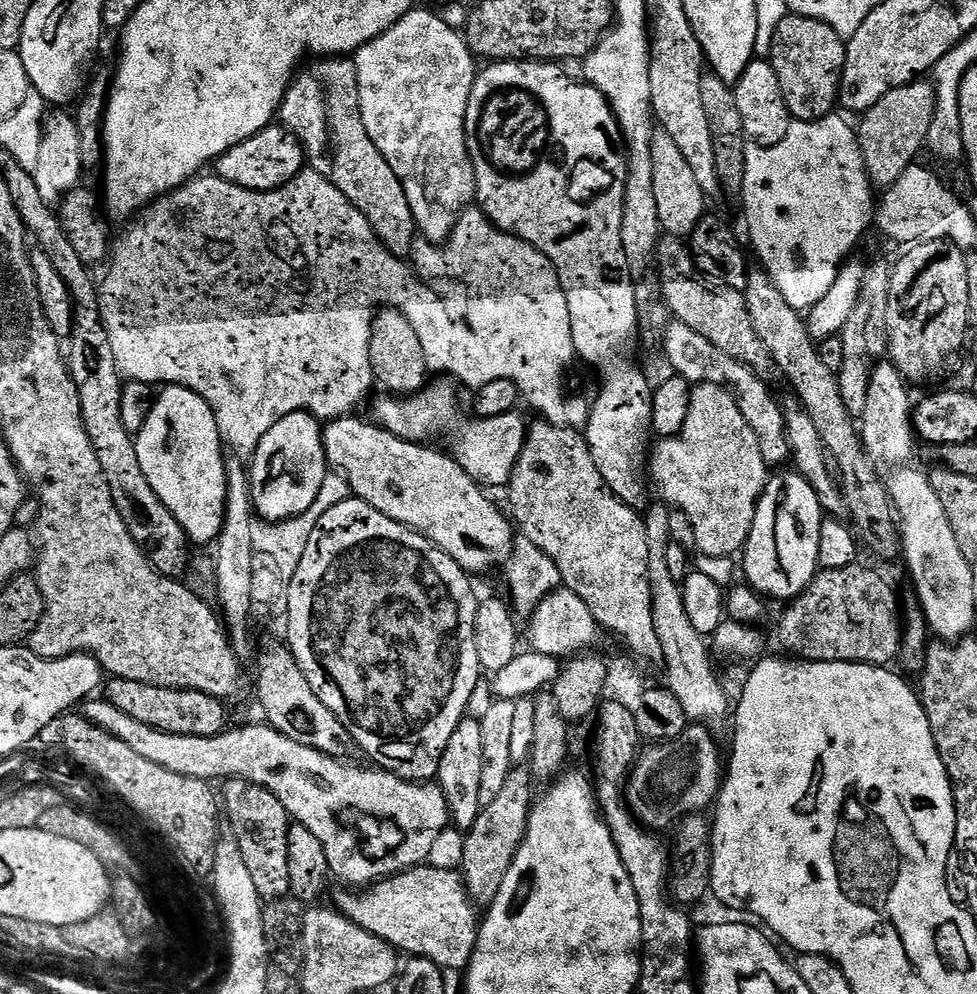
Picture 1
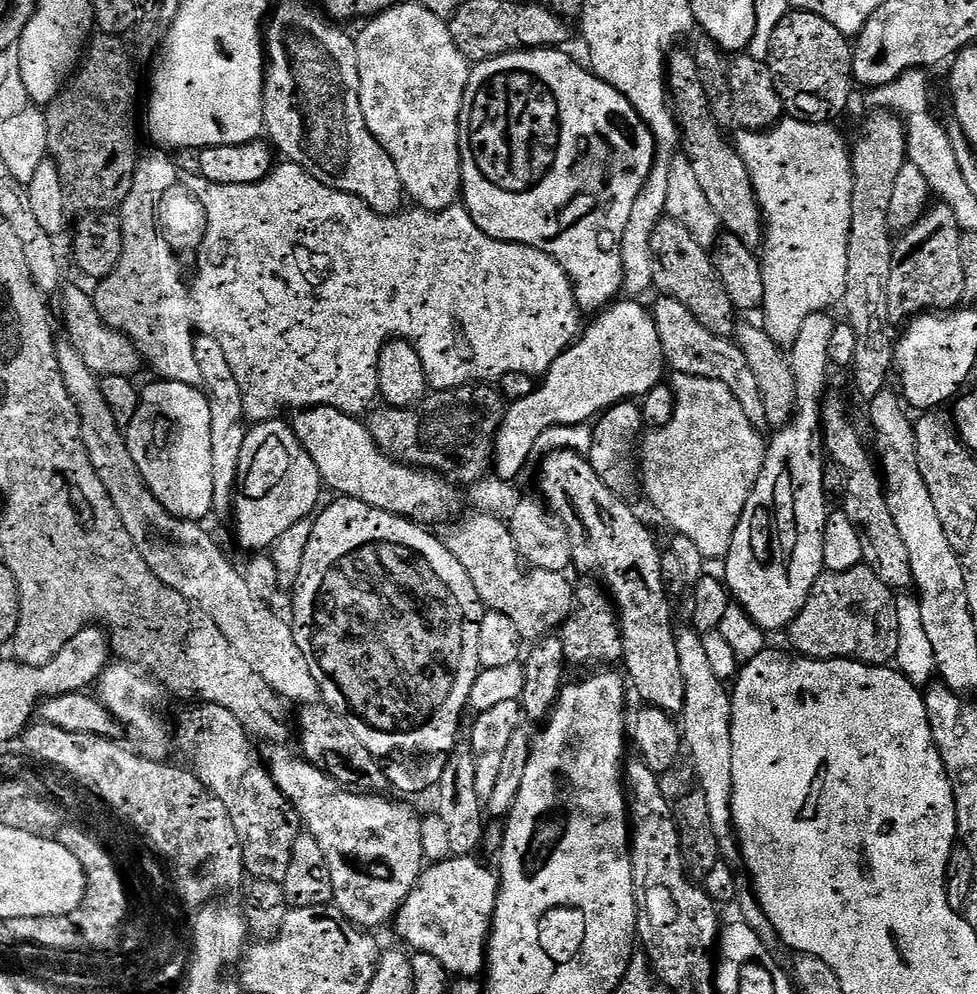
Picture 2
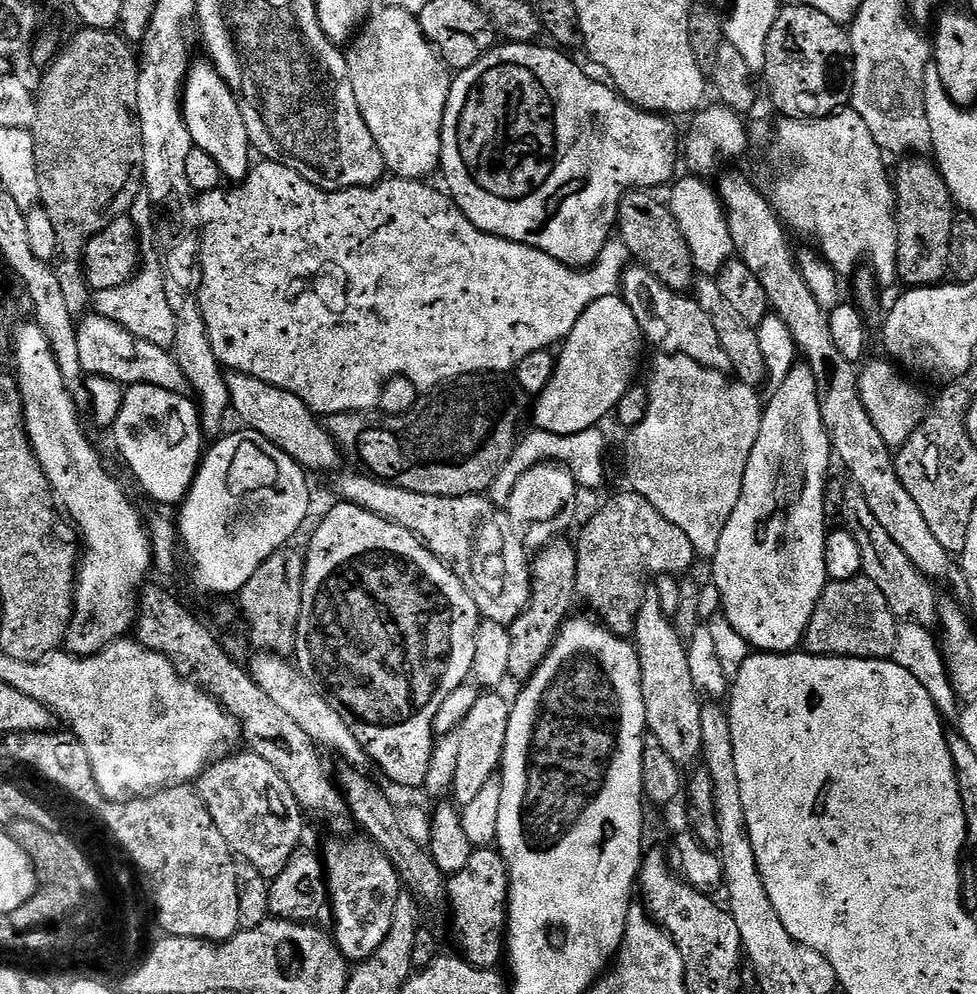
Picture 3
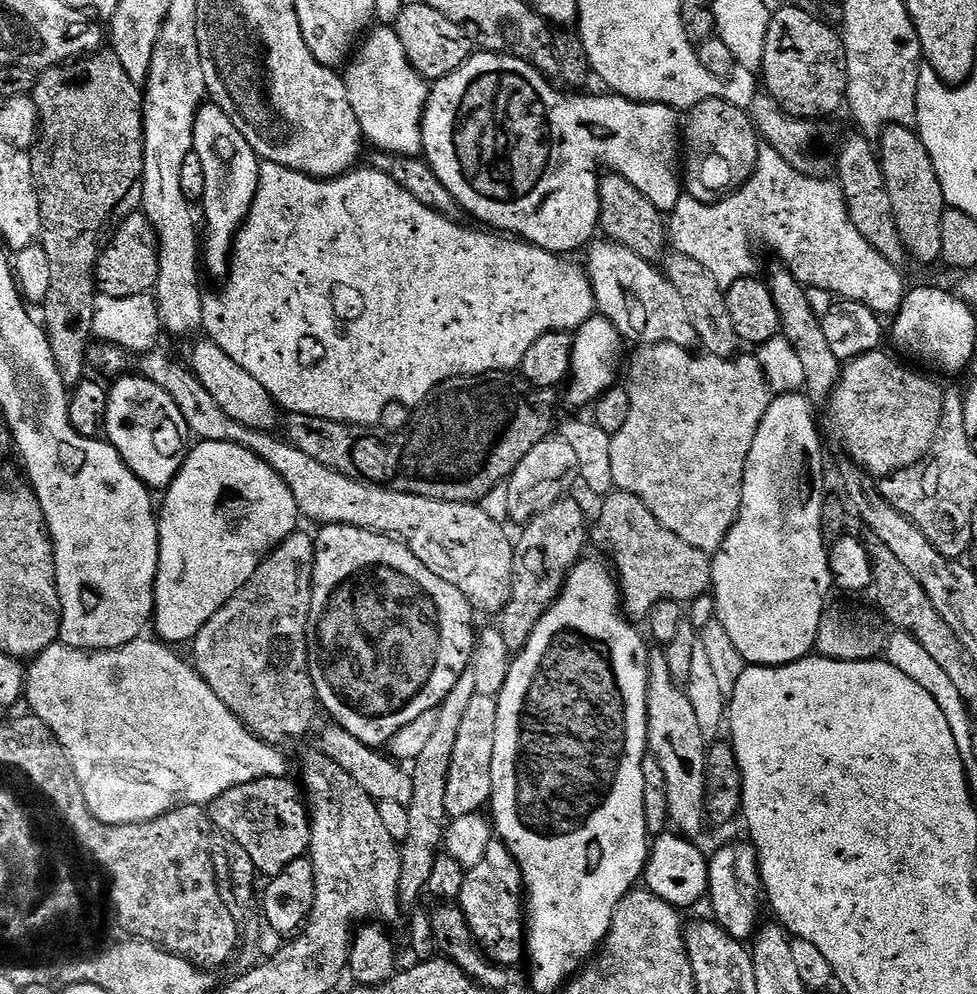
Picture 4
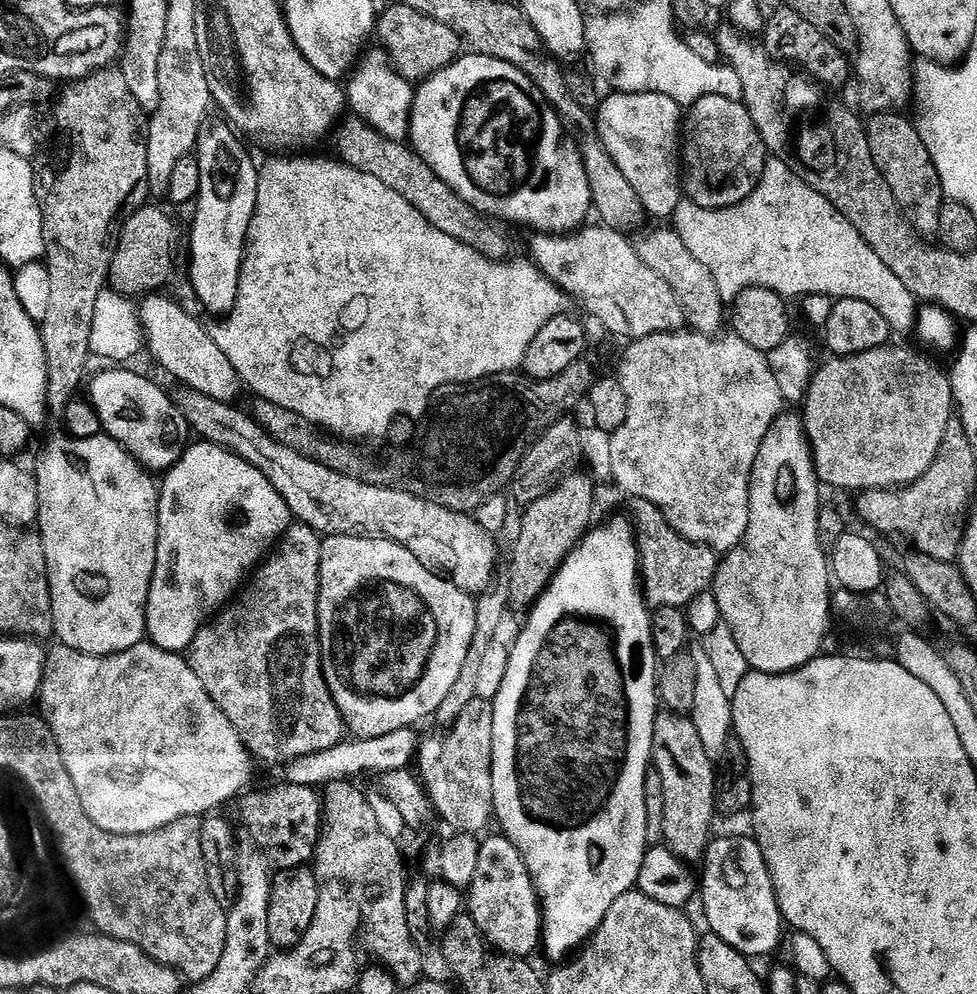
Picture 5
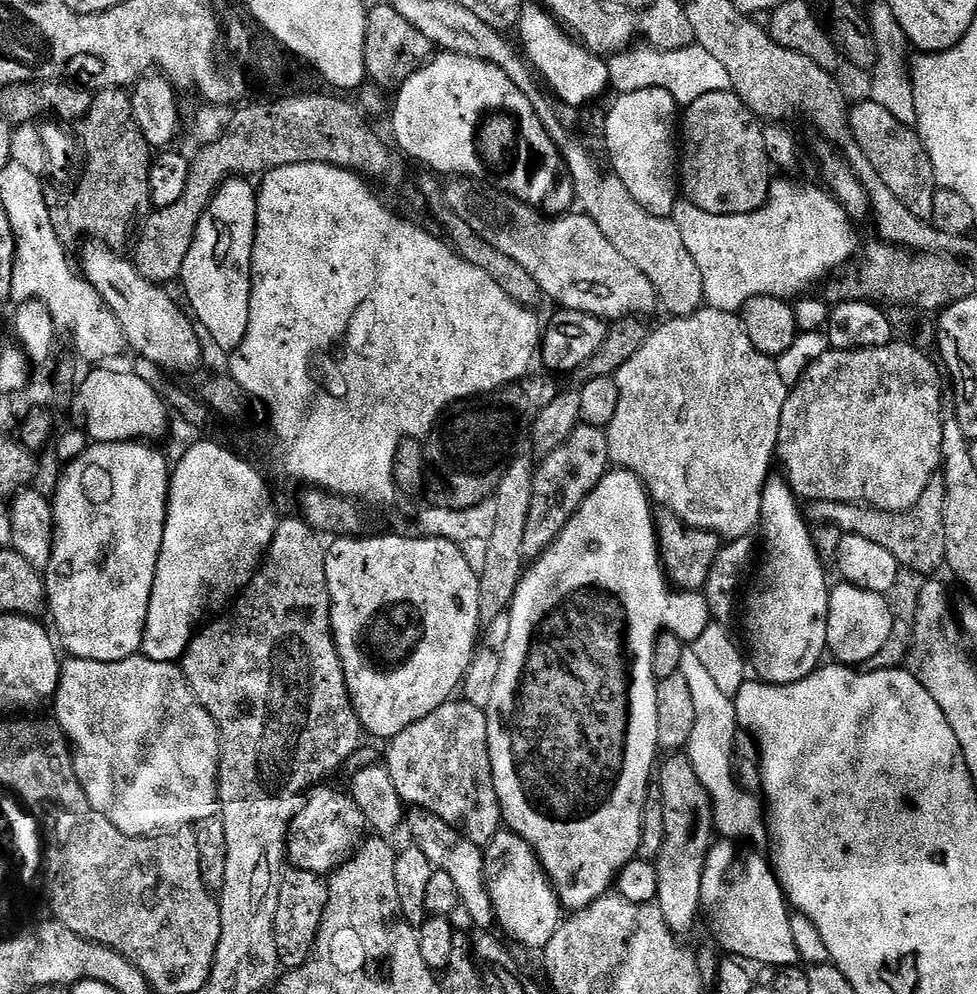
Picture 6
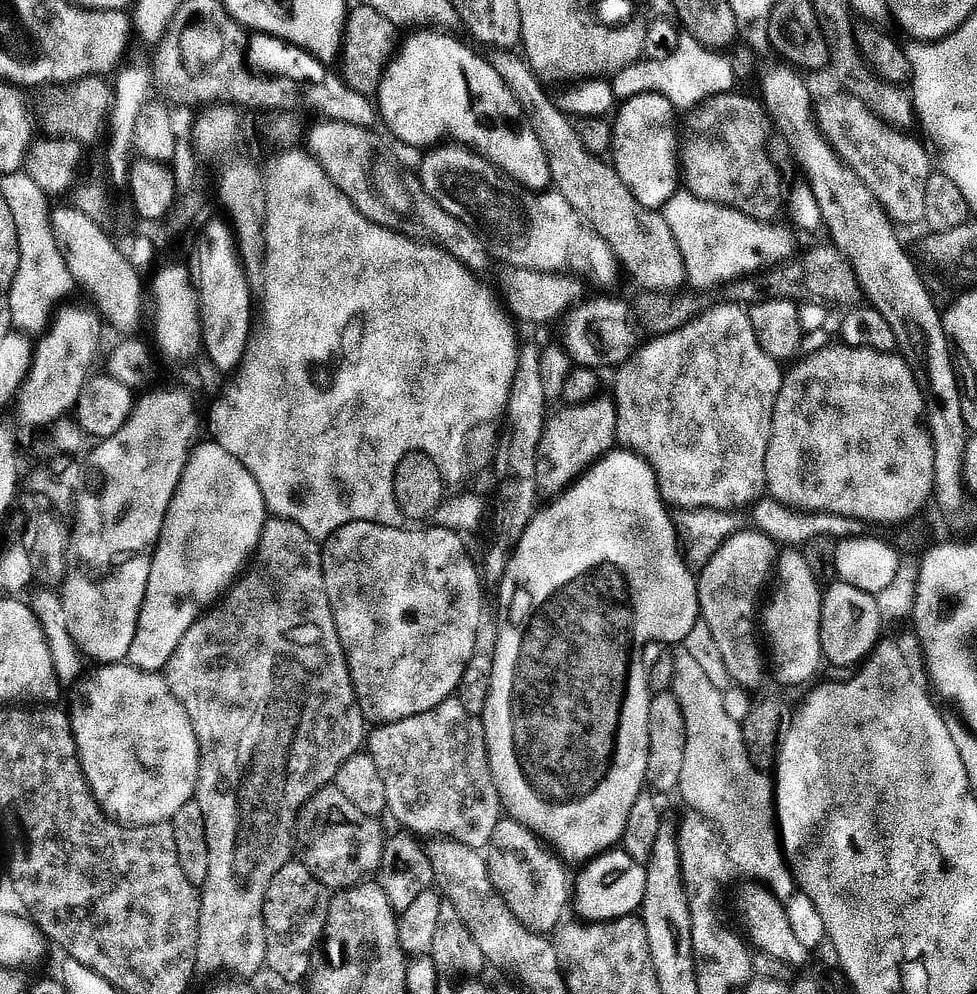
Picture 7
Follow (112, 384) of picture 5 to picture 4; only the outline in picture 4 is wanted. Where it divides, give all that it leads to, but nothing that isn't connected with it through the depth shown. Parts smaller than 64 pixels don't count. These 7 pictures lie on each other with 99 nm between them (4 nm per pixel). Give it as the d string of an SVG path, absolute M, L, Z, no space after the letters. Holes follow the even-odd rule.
M139 374L119 377L116 385L108 388L108 409L103 431L108 443L118 450L126 466L149 489L166 490L182 470L190 451L190 433L178 402L152 380Z

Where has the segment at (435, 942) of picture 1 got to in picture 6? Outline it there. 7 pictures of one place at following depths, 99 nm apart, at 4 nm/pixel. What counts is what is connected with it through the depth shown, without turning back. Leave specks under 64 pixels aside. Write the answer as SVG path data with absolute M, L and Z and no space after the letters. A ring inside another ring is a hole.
M501 830L482 848L484 885L492 903L495 923L516 944L524 948L543 948L554 938L562 923L562 905L556 889L544 874L544 867L532 848L511 830Z

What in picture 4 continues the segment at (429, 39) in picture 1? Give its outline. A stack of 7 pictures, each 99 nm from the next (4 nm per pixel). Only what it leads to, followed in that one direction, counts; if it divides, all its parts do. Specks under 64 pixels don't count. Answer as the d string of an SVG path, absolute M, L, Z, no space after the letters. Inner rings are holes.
M373 27L347 68L350 106L354 106L365 141L377 144L375 147L381 152L419 157L424 150L424 115L430 84L412 65L397 29Z

